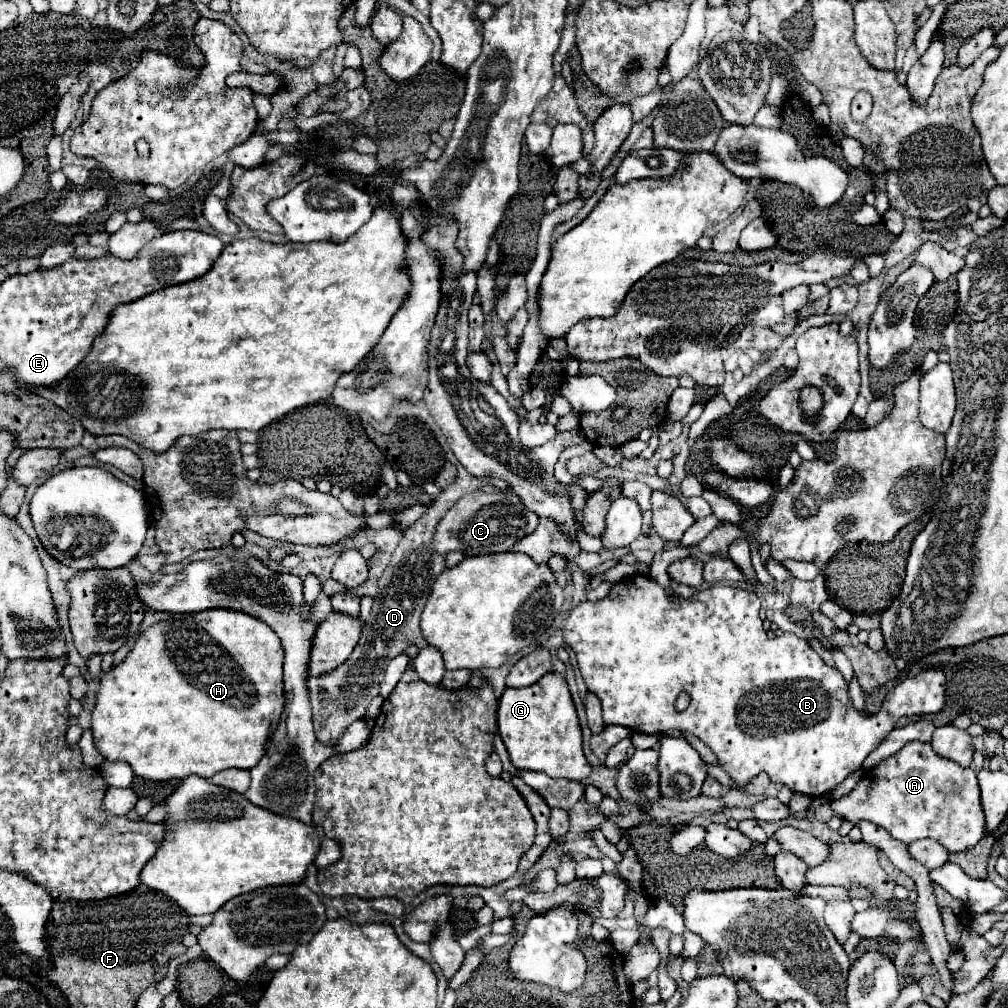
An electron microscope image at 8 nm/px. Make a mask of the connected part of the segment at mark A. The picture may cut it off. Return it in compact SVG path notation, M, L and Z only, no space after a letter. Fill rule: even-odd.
M922 742L906 744L900 752L868 770L850 794L830 802L830 808L854 826L862 820L874 822L904 844L930 836L950 854L974 848L986 834L976 772L938 756L930 744Z

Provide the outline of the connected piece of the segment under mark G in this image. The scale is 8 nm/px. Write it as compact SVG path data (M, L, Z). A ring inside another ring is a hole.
M550 672L530 688L506 688L498 704L498 734L508 748L512 764L518 770L544 772L552 778L566 778L566 780L584 780L590 776L590 764L582 752L582 732L580 732L576 708L570 698L568 684L560 674Z

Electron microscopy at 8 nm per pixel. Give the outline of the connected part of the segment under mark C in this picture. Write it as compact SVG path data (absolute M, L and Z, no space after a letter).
M510 488L496 490L492 494L472 492L462 496L438 522L438 528L434 530L434 552L442 552L442 556L456 550L462 550L466 556L508 552L524 536L532 534L536 524L538 516L530 512Z

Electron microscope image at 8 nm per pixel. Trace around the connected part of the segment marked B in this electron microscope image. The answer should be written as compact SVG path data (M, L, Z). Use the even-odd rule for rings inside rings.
M630 576L630 578L624 578L624 580L616 582L612 586L610 594L604 600L600 600L596 604L590 604L590 602L578 604L570 612L562 632L564 632L564 642L568 644L570 650L574 650L574 654L578 658L578 666L580 666L580 672L582 672L582 678L584 678L588 690L594 692L600 698L602 716L604 716L606 726L620 724L620 726L626 726L626 728L630 728L634 732L644 732L644 734L664 734L664 732L668 732L672 728L678 728L678 730L688 732L688 734L694 734L716 754L720 766L732 778L736 788L744 788L754 776L758 776L760 772L766 772L772 782L784 784L792 792L800 792L800 794L806 794L806 796L812 796L812 798L828 796L840 782L846 780L846 776L850 776L852 772L856 772L862 766L866 756L894 730L896 722L902 716L936 714L946 704L946 674L936 668L936 670L922 670L922 672L918 672L914 676L908 676L898 686L894 686L886 694L884 702L882 702L882 708L876 714L858 712L854 708L854 704L852 704L850 694L848 694L848 684L846 684L844 676L836 668L828 666L818 656L818 652L814 652L814 648L808 644L808 640L798 638L796 634L782 634L782 636L776 636L776 638L768 638L764 628L762 628L762 620L758 616L758 608L760 608L758 596L754 592L750 592L750 590L742 590L742 588L736 588L736 586L722 586L722 584L718 584L718 586L710 586L706 590L696 592L688 600L680 600L676 596L670 600L666 596L666 592L654 580L650 580L646 576ZM682 692L686 692L690 696L690 706L684 712L678 712L674 708L674 702L676 702L678 694L682 694Z

